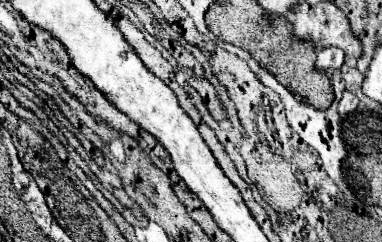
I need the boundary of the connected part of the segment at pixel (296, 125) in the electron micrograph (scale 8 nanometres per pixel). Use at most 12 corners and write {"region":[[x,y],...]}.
{"region":[[278,80],[286,120],[304,144],[346,158],[338,112],[300,102]]}

